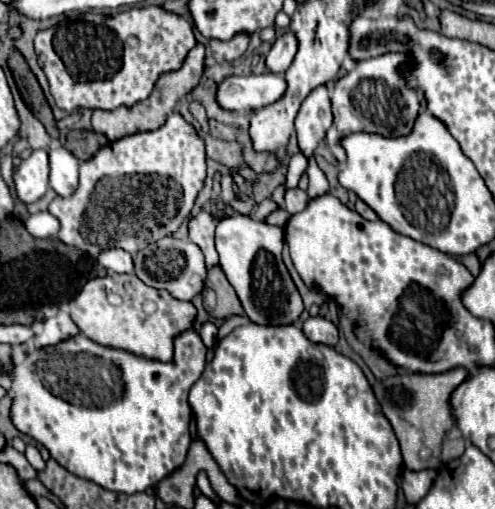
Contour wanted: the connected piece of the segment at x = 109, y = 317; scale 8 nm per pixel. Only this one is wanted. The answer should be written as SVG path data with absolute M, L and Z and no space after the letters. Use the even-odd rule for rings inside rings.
M108 274L84 284L80 294L70 302L70 316L84 336L102 346L168 362L172 360L172 338L192 326L196 308L190 302L172 298L166 290L146 286L134 274ZM110 294L118 296L116 302L108 300Z

